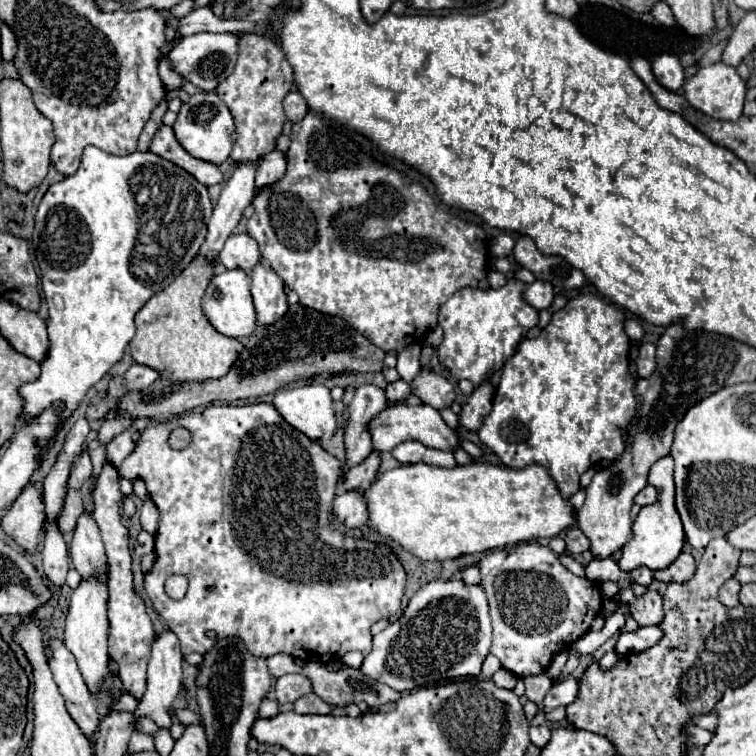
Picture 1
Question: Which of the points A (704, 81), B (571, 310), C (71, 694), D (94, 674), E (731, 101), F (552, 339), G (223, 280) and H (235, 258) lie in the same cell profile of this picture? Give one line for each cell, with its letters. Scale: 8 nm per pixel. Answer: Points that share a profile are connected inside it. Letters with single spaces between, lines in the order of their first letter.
A E
B F
C
D
G
H

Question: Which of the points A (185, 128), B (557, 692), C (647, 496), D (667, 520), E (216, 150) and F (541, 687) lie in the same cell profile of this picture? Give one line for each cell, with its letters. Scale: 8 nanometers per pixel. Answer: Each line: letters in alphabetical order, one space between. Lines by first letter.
A E
B
C
D
F

